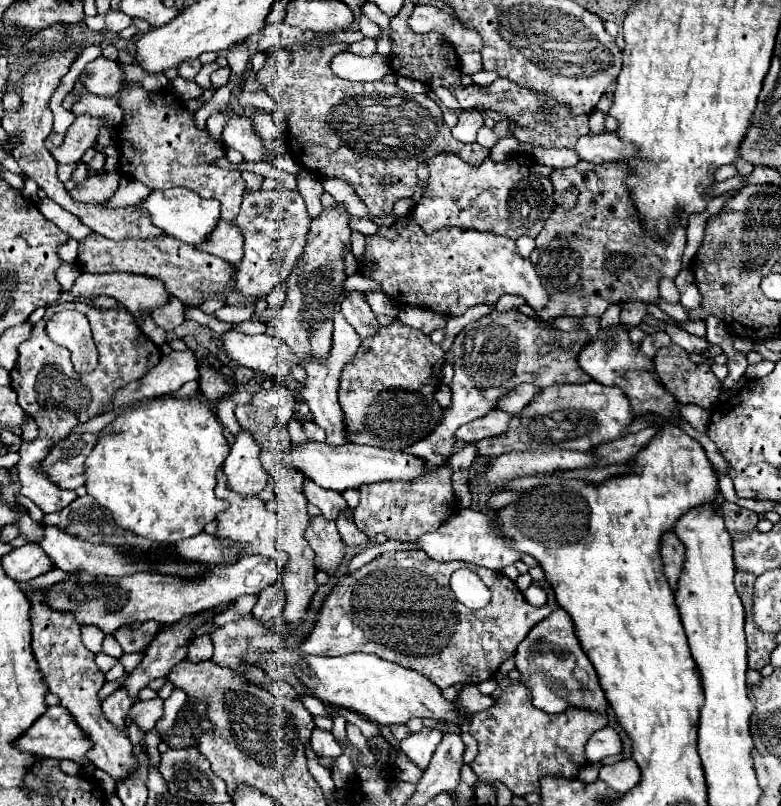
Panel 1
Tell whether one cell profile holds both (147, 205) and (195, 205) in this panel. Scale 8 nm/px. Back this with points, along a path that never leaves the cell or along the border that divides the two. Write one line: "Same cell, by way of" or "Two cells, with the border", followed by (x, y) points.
Same cell, by way of (172, 217)

